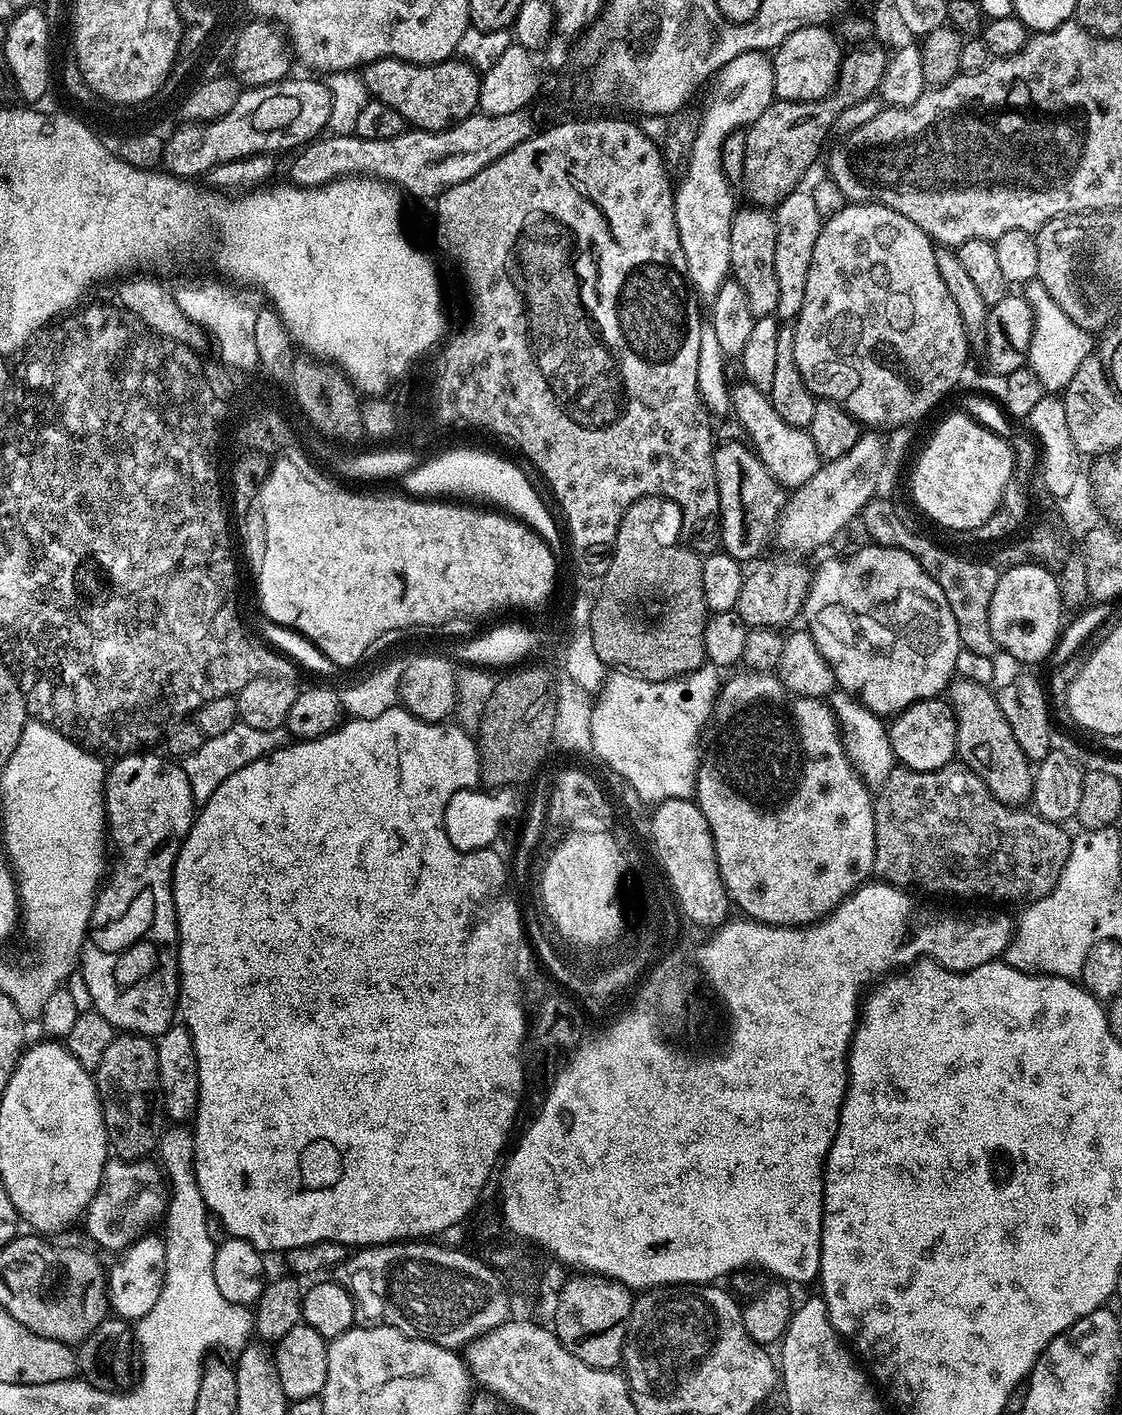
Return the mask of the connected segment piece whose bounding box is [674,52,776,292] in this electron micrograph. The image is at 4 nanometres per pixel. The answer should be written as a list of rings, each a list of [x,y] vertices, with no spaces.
[[[762,52],[738,54],[738,58],[716,73],[708,90],[700,112],[700,125],[688,152],[684,177],[674,188],[678,238],[686,254],[688,278],[696,292],[703,289],[717,292],[730,276],[730,222],[738,204],[732,201],[733,189],[722,170],[722,142],[726,142],[726,134],[755,122],[774,101],[772,61]]]

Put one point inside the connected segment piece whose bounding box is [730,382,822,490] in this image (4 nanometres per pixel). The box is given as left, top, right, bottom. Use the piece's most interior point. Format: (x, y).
(789, 453)

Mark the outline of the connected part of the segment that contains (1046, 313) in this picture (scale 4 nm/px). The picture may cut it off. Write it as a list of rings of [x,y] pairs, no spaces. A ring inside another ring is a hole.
[[[1029,280],[1022,290],[1022,295],[1032,310],[1033,327],[1026,360],[1032,372],[1043,384],[1045,391],[1057,393],[1069,384],[1078,366],[1093,353],[1091,333],[1077,326],[1070,320],[1060,306],[1050,298],[1046,288],[1038,280]]]

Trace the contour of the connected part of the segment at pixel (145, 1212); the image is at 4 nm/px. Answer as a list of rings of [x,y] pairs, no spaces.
[[[110,1158],[104,1163],[104,1180],[100,1188],[94,1194],[92,1201],[88,1203],[88,1211],[83,1217],[82,1224],[88,1227],[88,1236],[96,1244],[101,1244],[110,1251],[119,1253],[139,1240],[141,1236],[149,1231],[152,1223],[159,1221],[168,1210],[168,1198],[170,1185],[159,1165],[151,1159],[121,1160]]]

